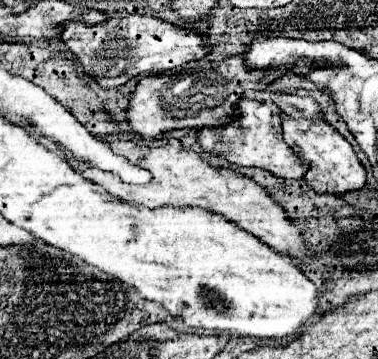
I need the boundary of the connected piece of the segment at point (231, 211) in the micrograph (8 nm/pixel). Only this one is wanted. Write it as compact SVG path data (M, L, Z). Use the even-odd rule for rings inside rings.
M109 136L109 138L105 138L105 142L109 142L109 146L115 154L121 154L131 164L135 164L139 168L145 168L153 174L153 180L149 184L143 184L143 186L123 184L119 180L119 176L115 176L115 174L103 172L99 168L83 164L83 162L77 164L73 160L73 156L65 150L65 158L69 160L69 164L75 170L79 170L83 178L103 186L111 196L115 196L119 200L125 200L125 202L143 204L147 208L197 206L197 208L221 214L229 222L235 222L239 228L251 232L255 238L259 238L269 248L277 250L279 254L289 254L293 258L305 260L305 244L303 244L301 232L297 232L297 224L293 224L289 218L285 218L285 210L281 206L277 206L277 202L271 200L271 196L259 184L249 180L247 176L243 176L243 174L239 174L231 168L211 166L209 162L201 160L201 156L197 152L183 148L181 142L175 140L175 138L167 140L167 144L161 146L161 148L139 146L131 140L119 140L117 136Z

